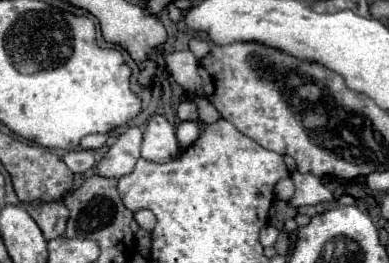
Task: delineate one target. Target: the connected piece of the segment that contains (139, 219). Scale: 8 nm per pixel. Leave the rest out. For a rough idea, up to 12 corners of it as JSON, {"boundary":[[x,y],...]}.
{"boundary":[[148,209],[136,211],[134,221],[144,231],[156,225],[154,213]]}

